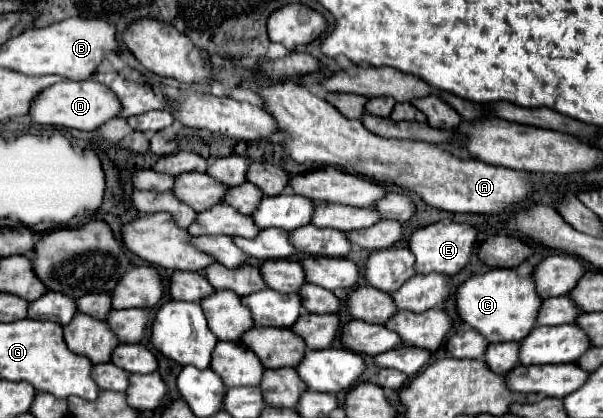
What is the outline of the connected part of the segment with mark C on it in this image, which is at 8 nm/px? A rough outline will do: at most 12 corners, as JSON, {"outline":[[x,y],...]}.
{"outline":[[475,275],[459,317],[491,343],[523,341],[543,299],[533,275]]}

